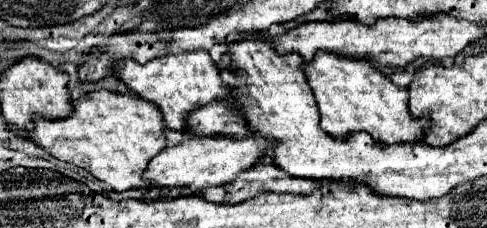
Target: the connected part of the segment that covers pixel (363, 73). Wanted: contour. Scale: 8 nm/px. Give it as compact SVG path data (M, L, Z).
M316 52L314 60L304 64L306 80L320 108L320 126L334 138L344 138L350 132L368 132L374 140L386 144L420 142L428 120L416 120L408 112L408 90L390 82L368 60L336 56L332 52Z

